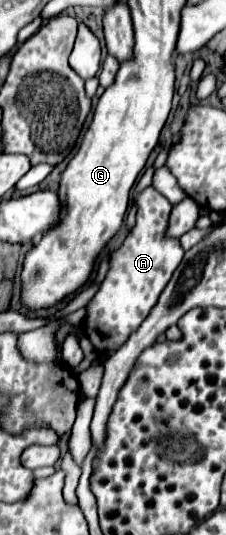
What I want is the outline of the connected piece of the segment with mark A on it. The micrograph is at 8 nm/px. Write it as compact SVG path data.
M146 187L136 197L136 203L136 225L128 233L124 245L112 255L110 271L104 283L100 285L94 299L86 305L88 315L82 323L82 329L98 353L118 349L124 345L130 333L134 333L134 329L138 329L138 325L150 313L152 305L158 301L158 293L162 293L166 281L170 281L174 269L180 265L184 257L180 241L166 237L168 217L172 211L170 201L164 195L160 195L154 187Z

